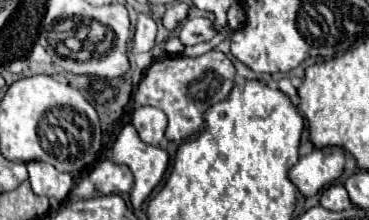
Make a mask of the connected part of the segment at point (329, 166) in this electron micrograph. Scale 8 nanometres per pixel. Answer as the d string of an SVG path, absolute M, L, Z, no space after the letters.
M341 146L315 148L289 170L289 178L303 196L313 196L323 184L331 184L341 176L345 160L347 152Z

